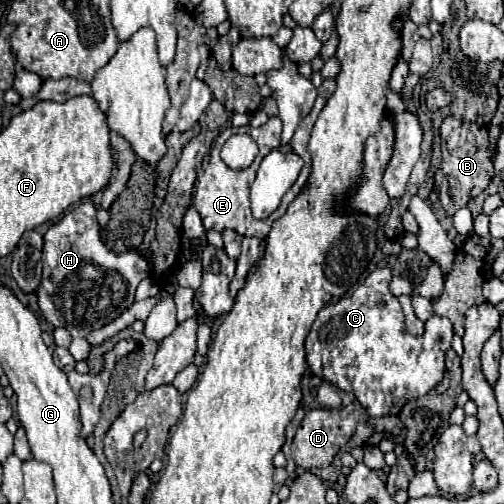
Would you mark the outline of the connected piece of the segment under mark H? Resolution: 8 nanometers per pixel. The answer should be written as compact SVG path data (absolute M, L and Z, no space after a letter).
M83 200L65 212L43 236L47 244L43 242L43 278L37 288L39 308L49 324L69 330L73 338L69 352L75 360L85 360L89 356L89 332L119 318L133 304L139 282L151 276L147 258L137 250L113 254L103 246L95 214L97 206L91 200Z

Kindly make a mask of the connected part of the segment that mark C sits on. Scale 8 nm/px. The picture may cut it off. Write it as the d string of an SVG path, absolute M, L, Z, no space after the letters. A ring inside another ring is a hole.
M389 266L373 270L351 296L319 310L305 340L313 374L345 392L353 392L371 416L399 414L407 402L435 388L445 374L443 358L453 340L451 322L437 314L427 320L423 336L409 334L399 300L389 292L389 282Z

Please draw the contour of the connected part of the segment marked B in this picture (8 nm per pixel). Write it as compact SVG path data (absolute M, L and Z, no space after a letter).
M447 116L441 124L441 152L443 152L443 160L439 170L435 172L435 188L439 192L439 200L445 212L453 216L459 208L467 206L469 200L473 200L489 186L495 174L493 168L495 154L489 150L487 128L465 124L453 116Z

